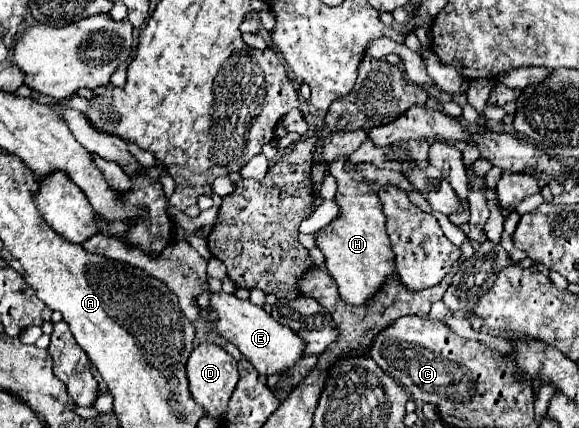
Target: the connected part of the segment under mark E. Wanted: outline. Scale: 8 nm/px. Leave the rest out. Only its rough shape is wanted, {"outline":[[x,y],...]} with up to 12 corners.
{"outline":[[213,293],[223,339],[263,375],[289,371],[307,343],[259,305]]}

